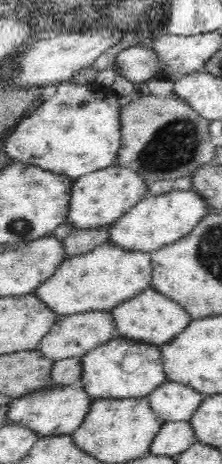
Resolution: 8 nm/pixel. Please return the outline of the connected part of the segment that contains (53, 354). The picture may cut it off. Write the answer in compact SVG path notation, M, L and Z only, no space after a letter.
M90 310L63 315L40 341L37 349L56 361L70 356L83 357L89 350L102 346L112 337L117 336L116 332L114 315L108 310Z

